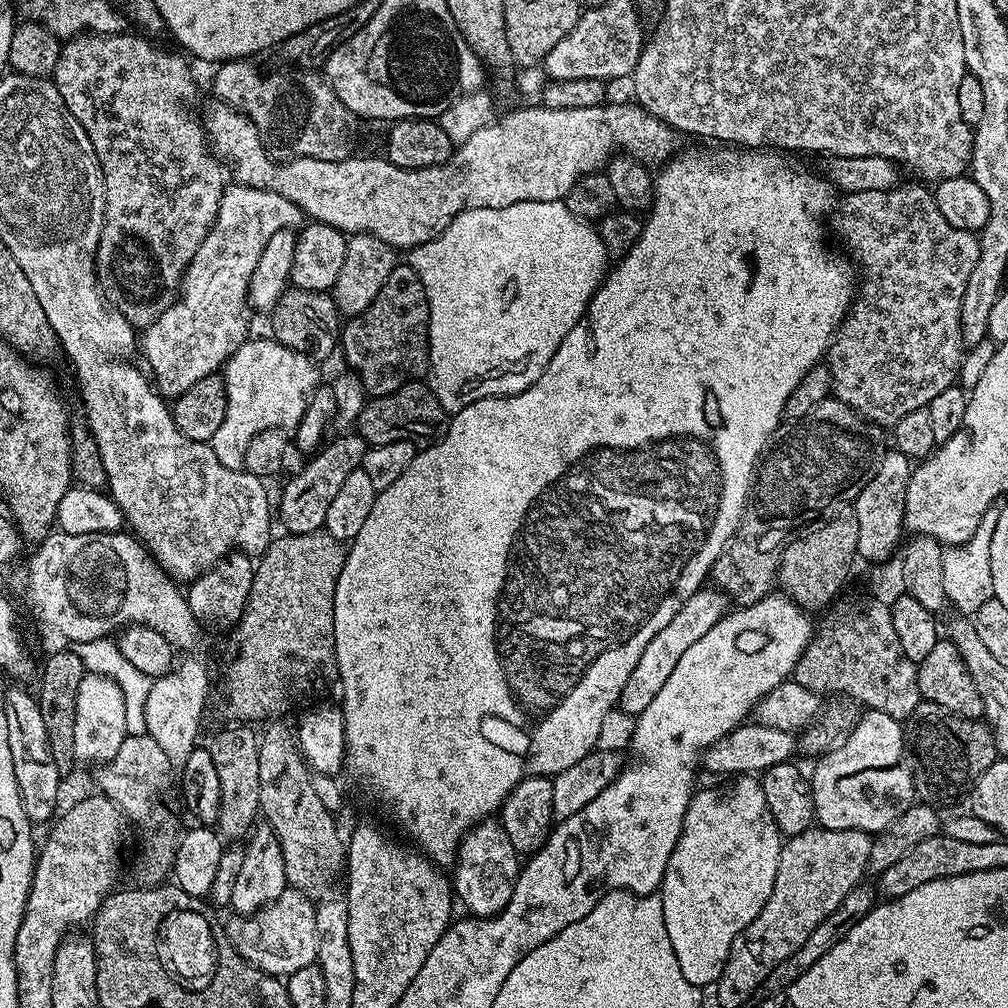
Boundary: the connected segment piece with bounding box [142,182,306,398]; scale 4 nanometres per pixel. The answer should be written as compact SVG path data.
M235 182L229 183L227 187L225 187L224 193L222 194L222 198L220 199L220 205L218 206L218 214L214 218L214 222L210 226L210 230L206 234L206 238L202 242L202 246L198 246L198 250L194 254L194 258L189 262L187 270L184 272L184 279L180 282L180 291L177 295L174 303L169 306L165 310L164 313L158 319L156 319L152 324L149 324L147 328L143 329L142 336L144 336L144 356L148 359L148 364L152 367L152 372L150 371L151 379L154 381L155 387L158 389L160 396L164 398L175 398L181 396L182 394L186 394L186 390L190 390L190 386L194 386L194 382L198 382L202 378L206 378L207 376L211 376L213 374L219 373L221 369L223 369L224 365L228 363L230 357L240 349L241 344L244 343L246 337L249 335L248 332L248 320L244 317L244 304L246 308L246 301L248 300L248 287L250 286L250 278L254 274L254 266L258 266L258 258L262 258L262 250L266 250L266 242L270 242L270 238L274 238L274 234L278 234L278 230L282 230L283 228L291 228L293 230L299 229L301 225L305 223L306 217L303 212L301 212L298 206L294 206L294 202L290 202L286 198L282 198L282 194L280 192L271 192L270 190L266 190L265 188L250 188L246 184L237 184Z

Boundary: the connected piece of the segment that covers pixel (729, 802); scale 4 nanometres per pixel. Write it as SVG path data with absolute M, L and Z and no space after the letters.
M741 774L725 788L704 788L693 795L692 801L688 803L686 818L682 822L682 834L674 846L674 854L670 854L670 862L666 862L666 874L664 881L660 883L658 895L662 902L662 914L666 918L666 934L670 934L670 946L674 946L674 954L678 958L678 966L682 966L682 978L686 982L697 986L715 985L720 979L722 970L726 966L726 958L730 958L730 946L734 946L734 938L762 914L762 906L766 906L766 898L770 898L770 890L774 890L774 878L778 874L778 858L782 847L782 837L772 821L770 810L766 806L766 794L762 794L762 786L759 779L752 774Z

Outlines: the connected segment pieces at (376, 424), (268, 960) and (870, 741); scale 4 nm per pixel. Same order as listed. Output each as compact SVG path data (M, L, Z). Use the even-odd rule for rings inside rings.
M409 382L385 396L371 397L362 414L358 414L354 428L368 446L399 440L428 442L443 433L449 419L449 413L445 412L442 402L438 402L427 383Z
M291 886L274 901L259 912L247 918L232 918L228 924L228 940L234 951L243 960L250 961L271 976L286 978L302 966L316 963L318 934L314 930L316 904L304 893Z
M865 711L843 746L819 757L815 764L810 783L819 827L875 834L886 830L914 802L916 791L906 759L904 730L901 721L890 714Z

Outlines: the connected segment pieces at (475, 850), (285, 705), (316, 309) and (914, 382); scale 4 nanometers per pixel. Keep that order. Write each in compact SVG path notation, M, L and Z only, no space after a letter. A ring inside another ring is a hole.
M489 818L468 829L456 850L454 896L469 908L473 917L496 916L510 902L514 882L522 867L521 857L514 850L510 837L499 819Z
M326 531L318 532L294 532L291 534L277 535L269 544L267 550L255 561L252 574L252 585L248 601L244 607L243 614L240 615L240 621L231 625L228 641L224 644L224 677L220 680L220 716L224 722L248 722L251 716L268 716L264 718L280 718L291 708L299 706L303 700L311 701L311 696L320 698L328 687L335 685L338 680L336 671L336 651L334 650L334 590L338 586L338 574L342 574L346 548L339 540L335 540L330 533Z
M291 286L285 288L278 302L270 309L272 316L271 335L282 346L321 362L332 351L337 351L342 331L342 313L328 292L302 290Z
M897 186L889 192L862 190L862 194L847 194L841 199L844 200L841 204L839 201L838 211L830 220L831 227L833 224L840 231L841 238L848 243L849 250L847 249L847 251L854 257L855 263L862 273L862 279L858 284L858 295L853 300L848 315L844 317L844 323L832 337L832 345L828 347L826 353L826 363L832 375L832 391L835 399L846 402L846 406L850 406L859 416L866 417L871 424L881 426L896 425L900 419L912 411L927 408L931 400L938 398L938 394L942 394L942 390L951 388L957 383L961 361L966 353L966 345L962 338L962 322L960 321L962 306L960 303L966 290L966 282L970 278L970 270L974 270L974 262L978 262L980 253L980 241L977 233L958 230L954 226L950 226L950 222L946 222L946 218L942 218L942 210L938 210L936 197L929 189L927 192L924 188L904 187Z

